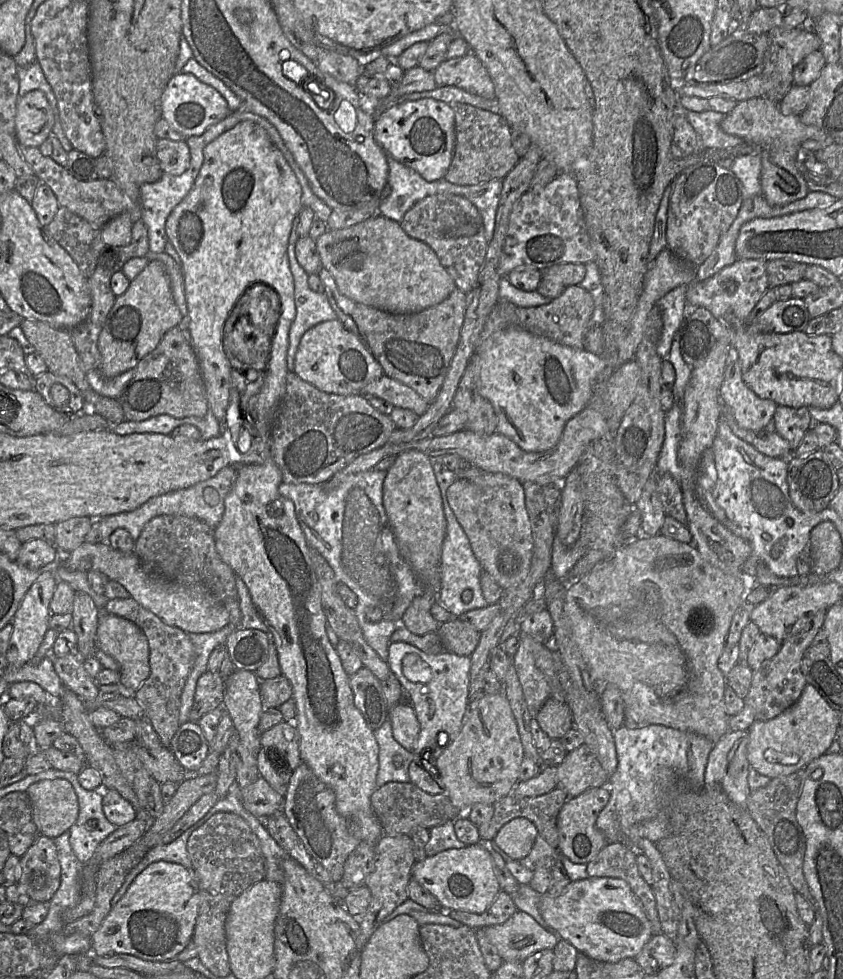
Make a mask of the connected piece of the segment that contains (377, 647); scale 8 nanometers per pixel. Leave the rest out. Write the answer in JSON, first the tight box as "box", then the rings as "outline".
{"box":[357,614,402,661],"outline":[[[359,614],[357,619],[366,643],[386,661],[391,643],[390,637],[402,625],[402,620],[400,624],[392,621],[373,622],[367,618],[366,614]]]}

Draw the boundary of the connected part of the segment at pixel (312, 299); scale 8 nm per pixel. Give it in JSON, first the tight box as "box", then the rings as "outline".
{"box":[287,217,337,372],"outline":[[[298,217],[293,223],[293,229],[288,244],[288,258],[294,278],[294,300],[296,316],[289,331],[289,347],[287,353],[288,370],[293,372],[294,359],[303,334],[315,325],[337,319],[325,292],[317,292],[308,284],[309,274],[296,259],[295,246],[300,237],[298,234]]]}

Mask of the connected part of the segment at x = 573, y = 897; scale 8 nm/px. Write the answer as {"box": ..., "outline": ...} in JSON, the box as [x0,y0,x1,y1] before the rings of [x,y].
{"box":[540,877,654,961],"outline":[[[587,877],[571,881],[556,897],[541,894],[540,913],[549,931],[598,961],[635,958],[654,935],[652,926],[629,883],[621,878]]]}

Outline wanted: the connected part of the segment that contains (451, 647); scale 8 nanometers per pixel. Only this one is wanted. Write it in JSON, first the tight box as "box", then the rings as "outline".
{"box":[437,618,481,656],"outline":[[[460,618],[441,624],[437,634],[443,649],[459,656],[470,656],[477,647],[481,633]]]}

